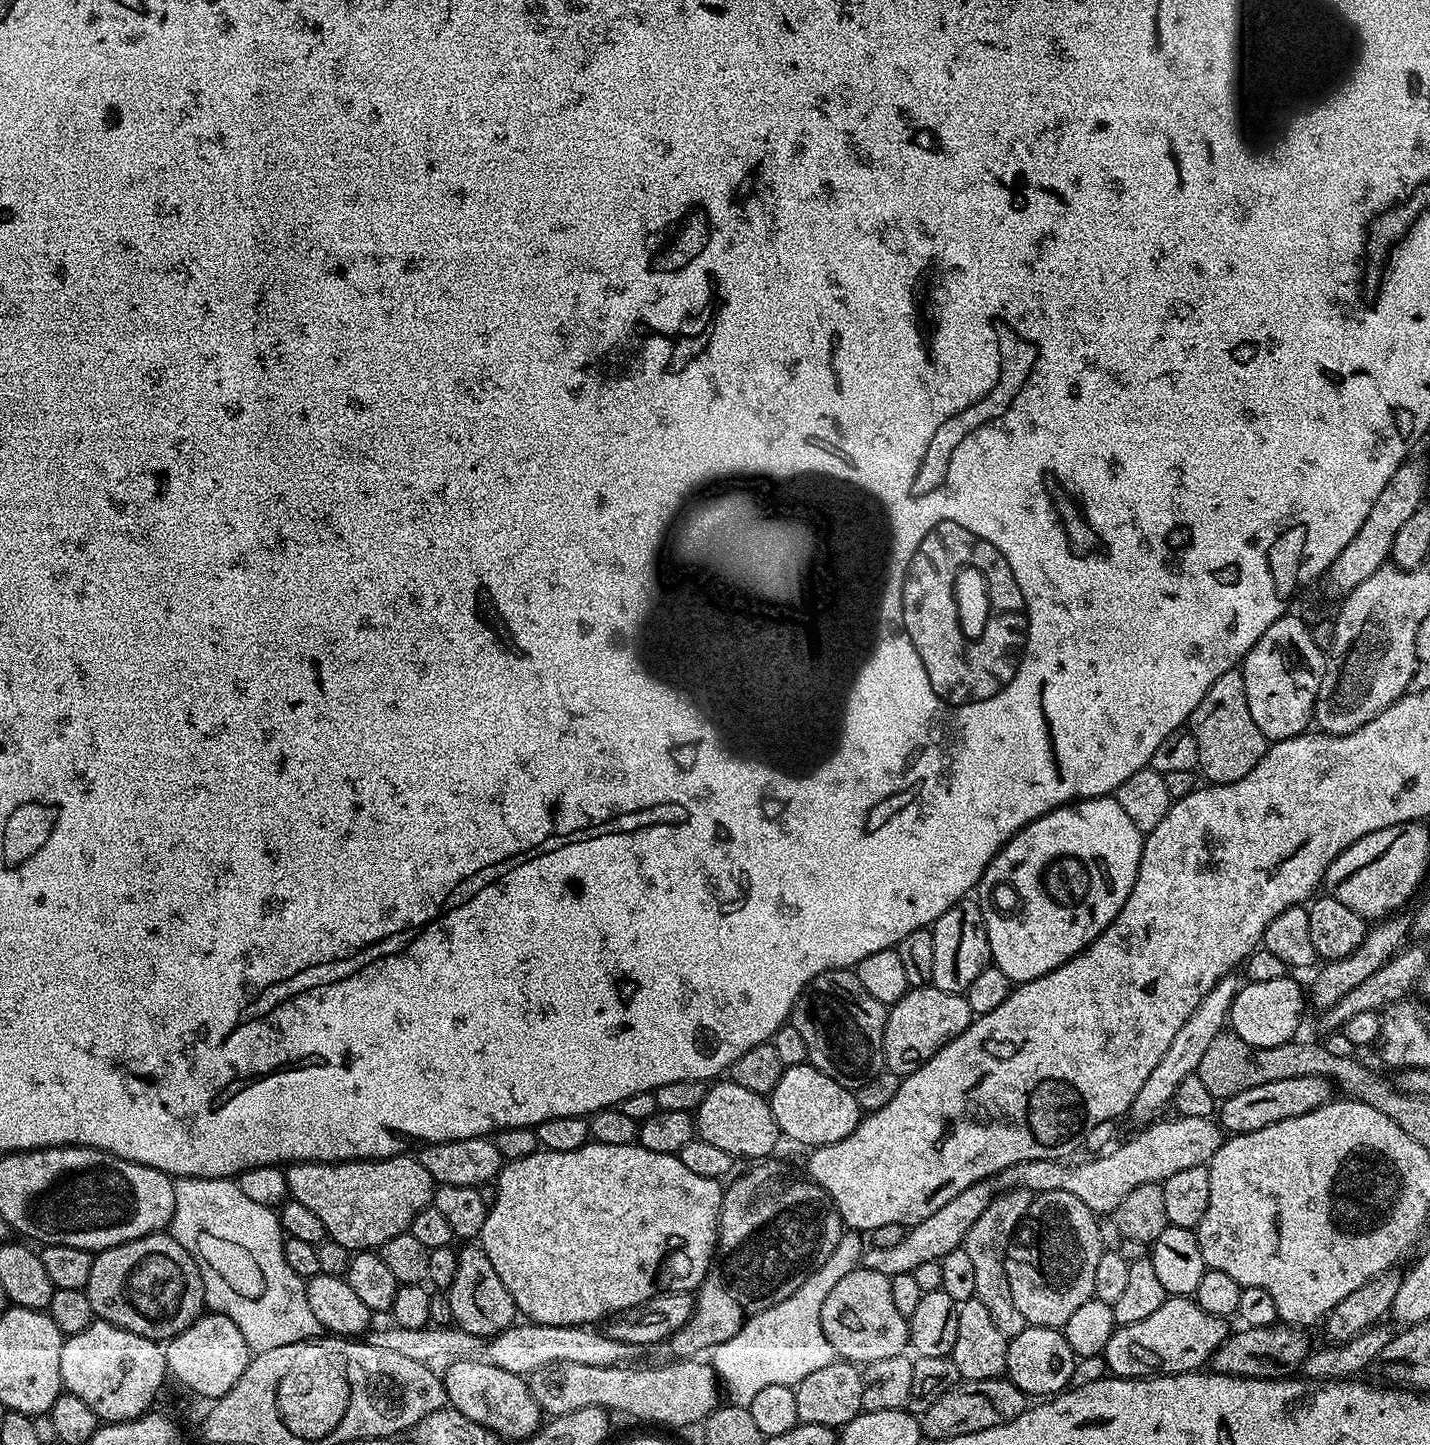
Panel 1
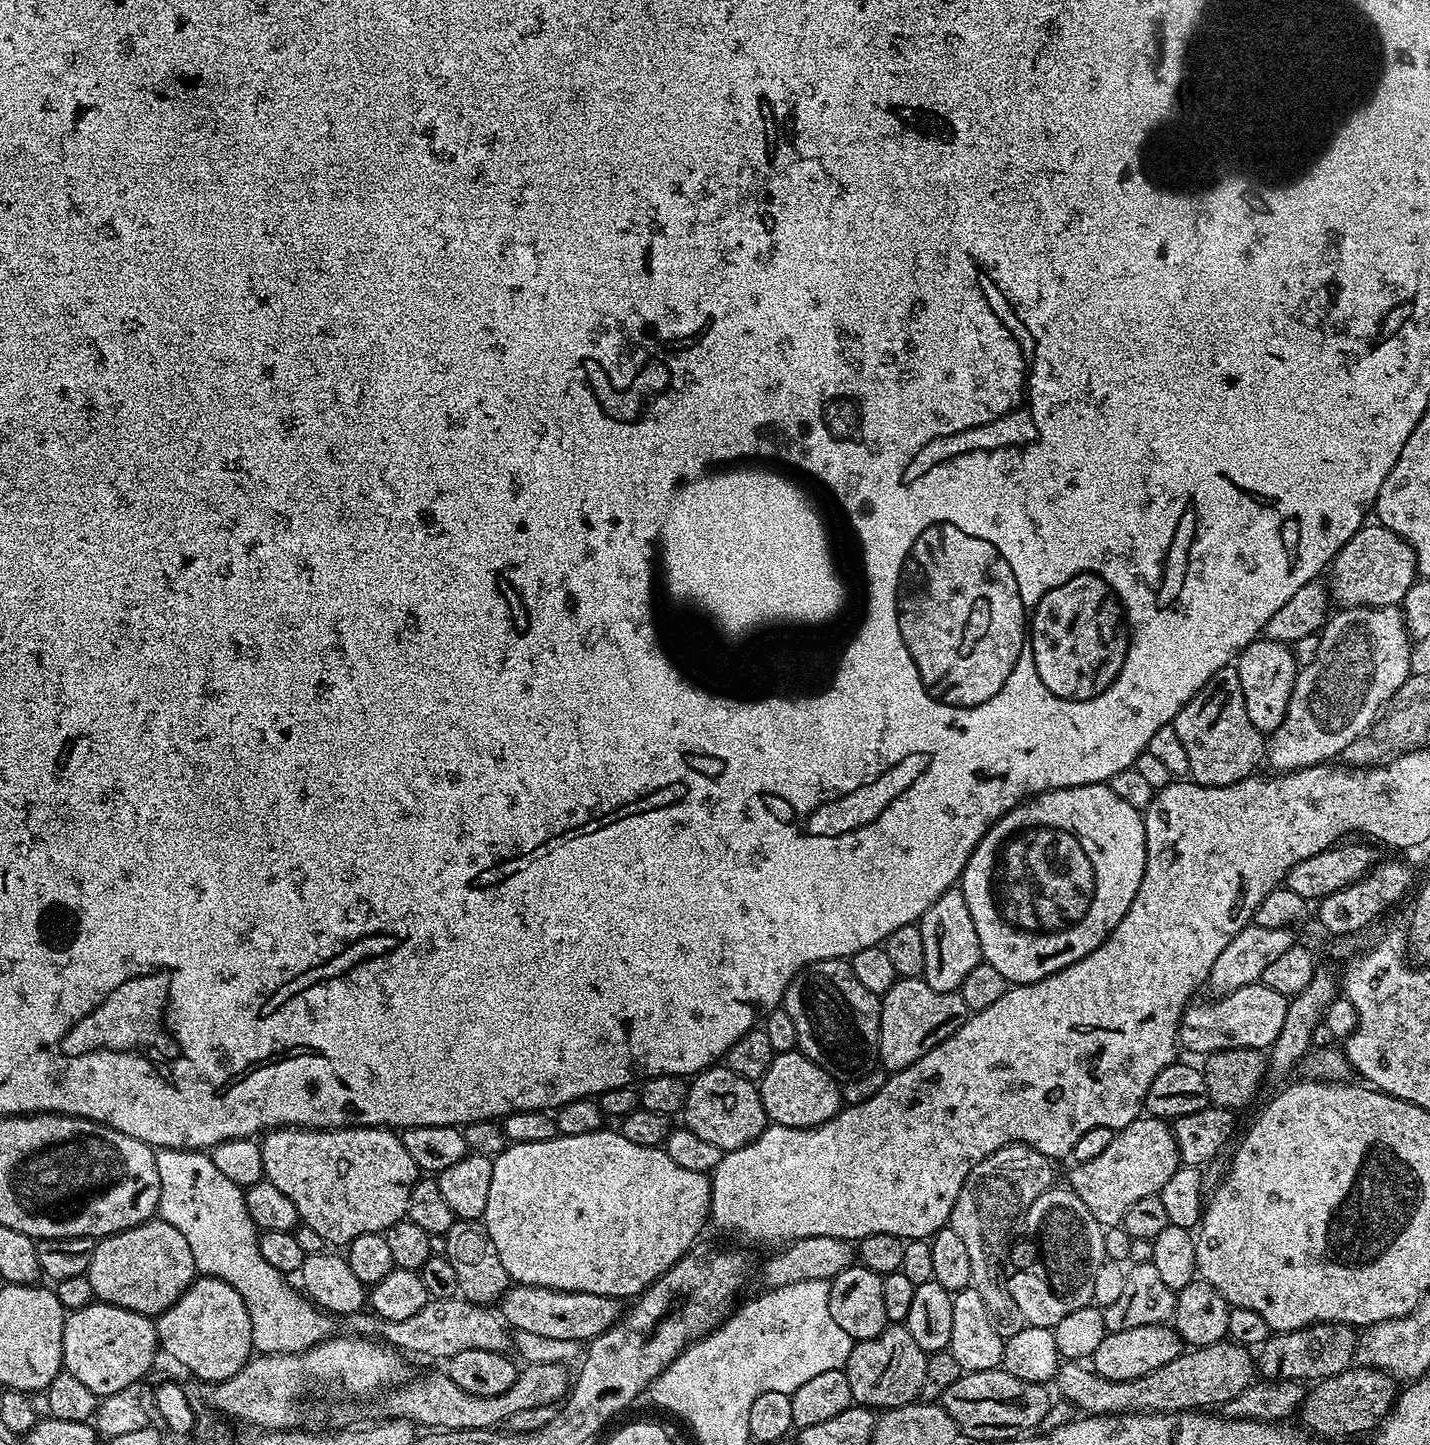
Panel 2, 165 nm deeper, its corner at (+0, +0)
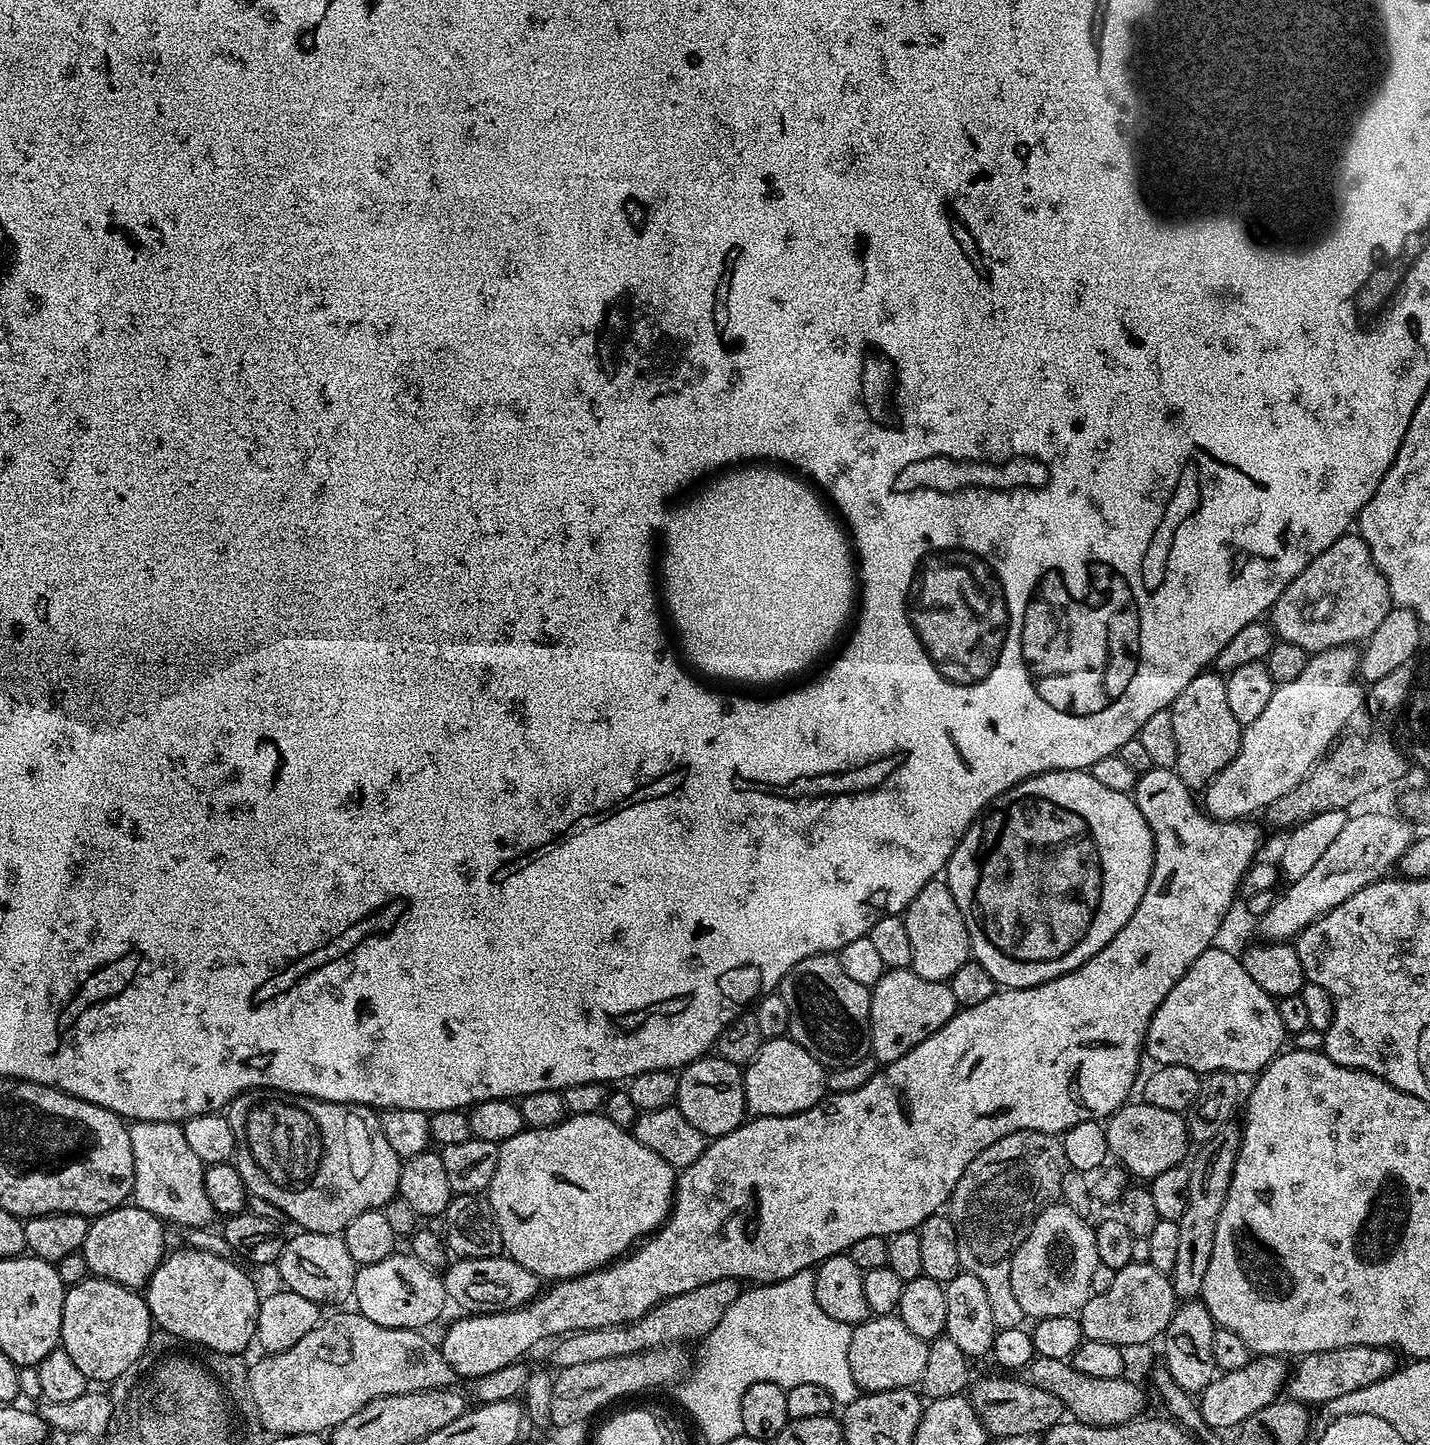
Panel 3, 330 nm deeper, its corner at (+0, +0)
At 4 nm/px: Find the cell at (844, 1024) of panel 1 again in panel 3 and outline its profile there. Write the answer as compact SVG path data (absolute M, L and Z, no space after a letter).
M821 954L802 958L786 973L778 989L790 1013L788 1036L805 1048L826 1070L850 1066L872 1050L869 988L853 982L842 971L839 955Z

